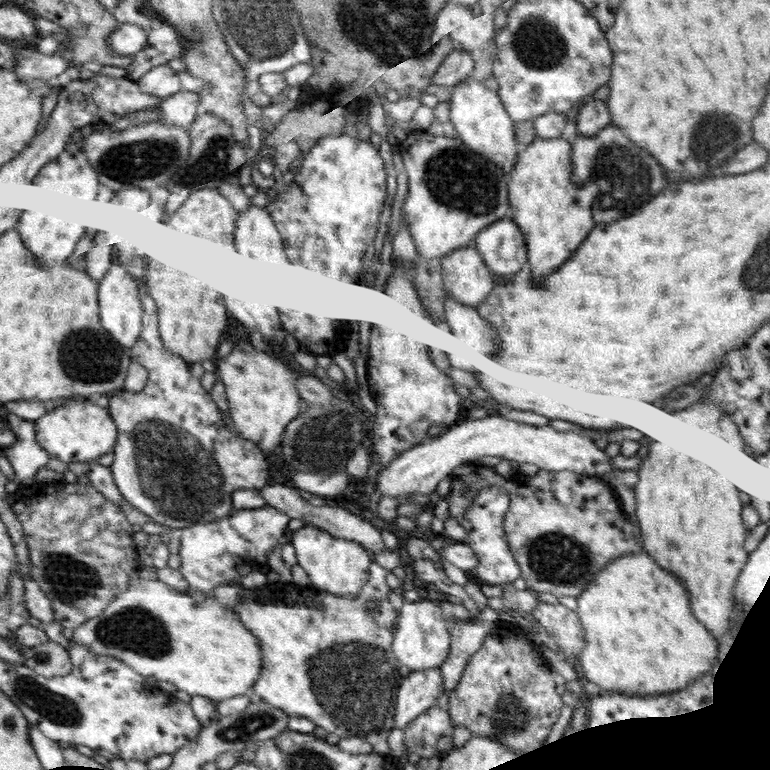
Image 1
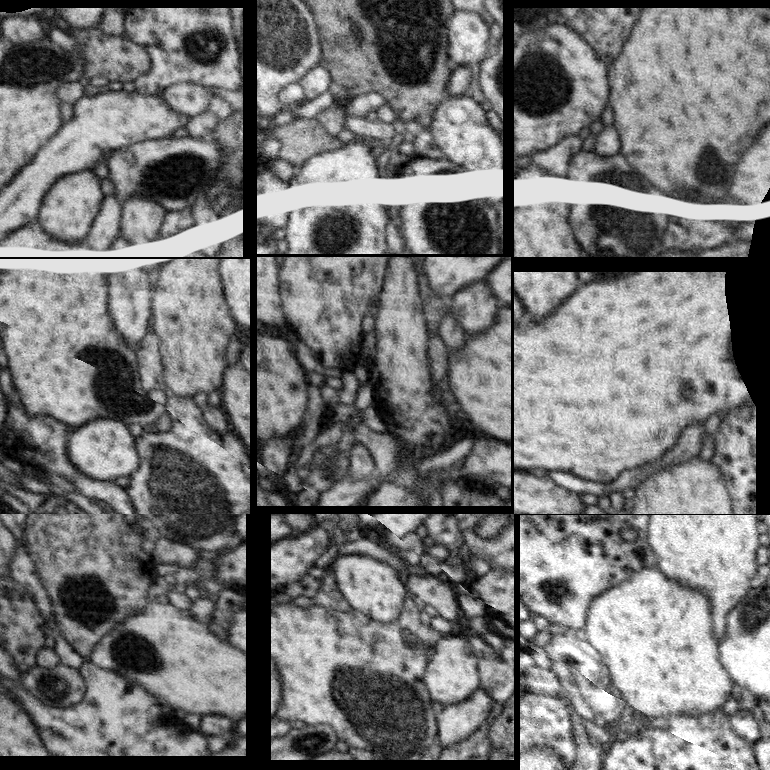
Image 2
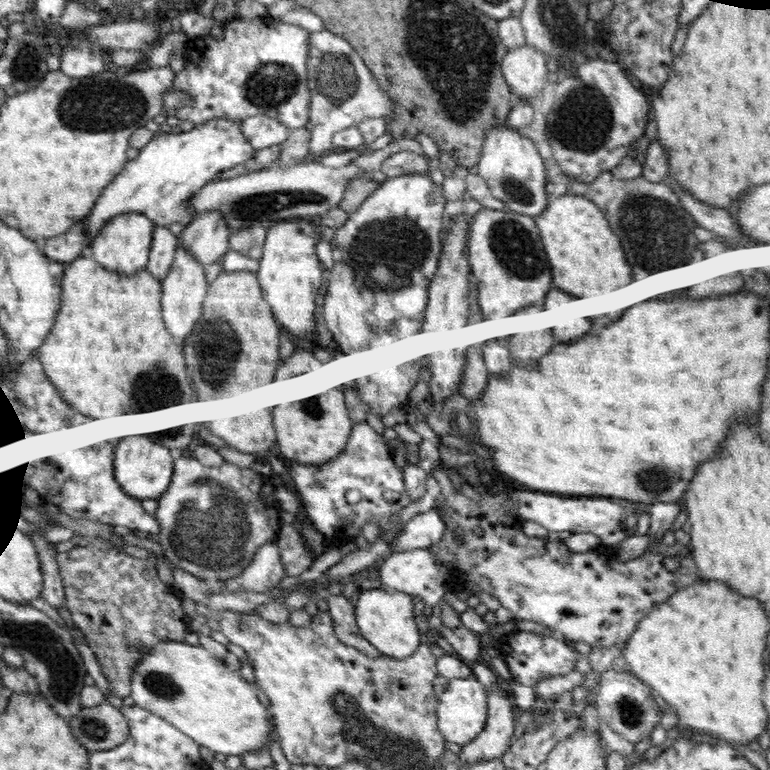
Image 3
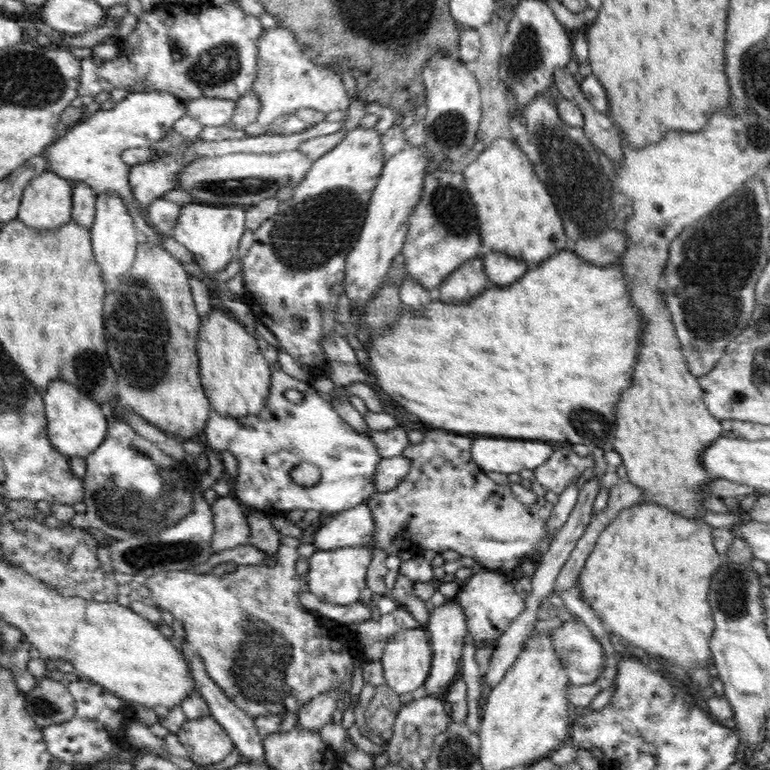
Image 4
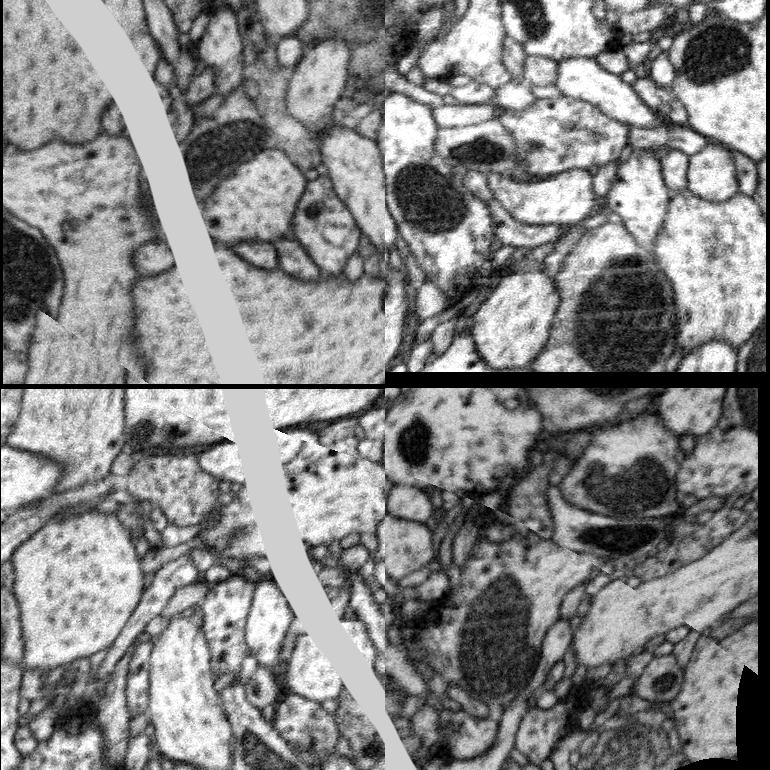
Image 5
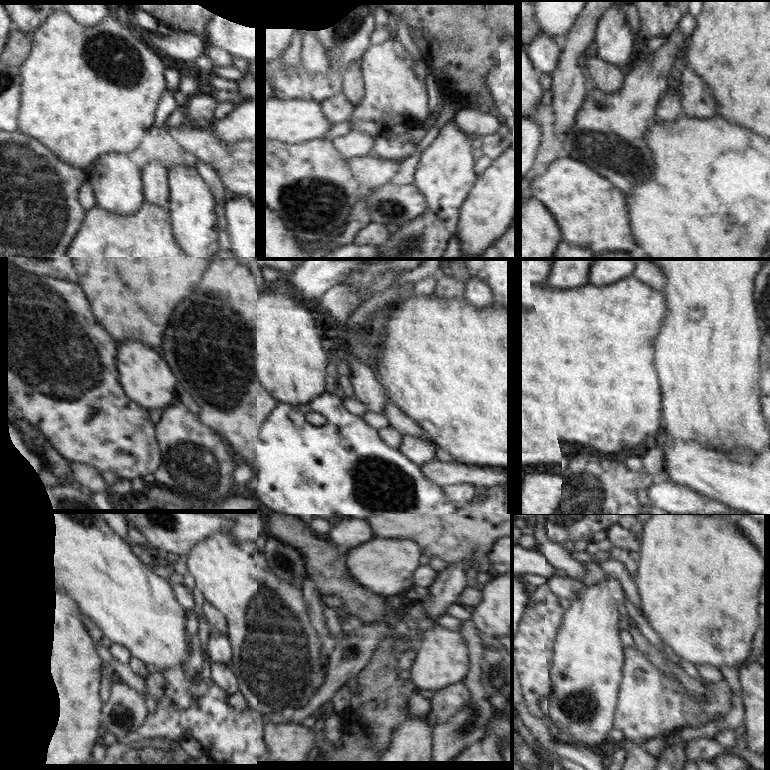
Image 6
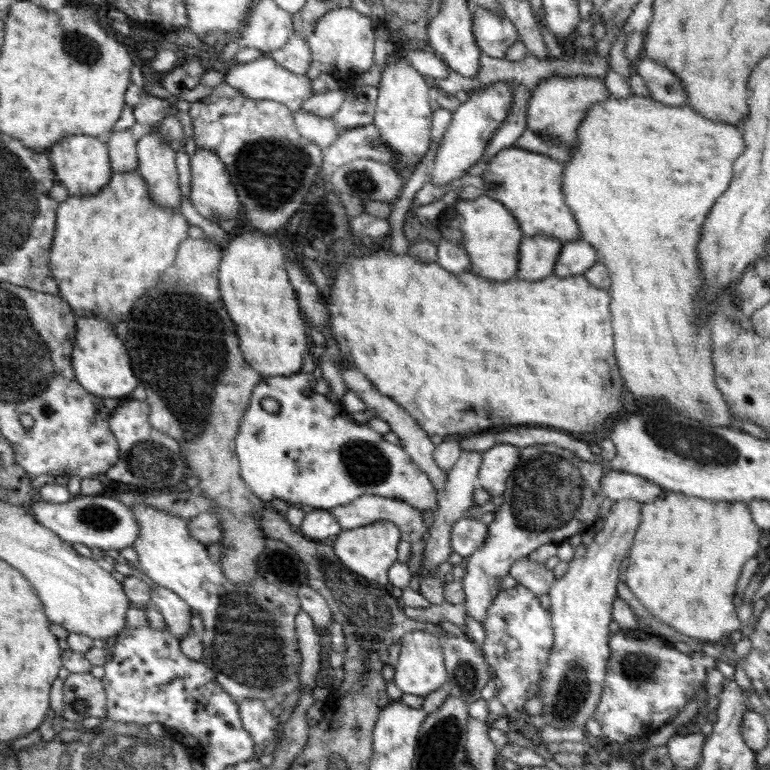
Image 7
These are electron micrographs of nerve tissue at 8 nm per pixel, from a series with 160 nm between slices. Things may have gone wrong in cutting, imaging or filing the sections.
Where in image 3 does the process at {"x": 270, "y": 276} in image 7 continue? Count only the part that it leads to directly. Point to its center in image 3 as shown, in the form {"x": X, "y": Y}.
{"x": 313, "y": 428}

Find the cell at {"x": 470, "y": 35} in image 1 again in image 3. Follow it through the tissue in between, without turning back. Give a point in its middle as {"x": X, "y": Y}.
{"x": 526, "y": 68}

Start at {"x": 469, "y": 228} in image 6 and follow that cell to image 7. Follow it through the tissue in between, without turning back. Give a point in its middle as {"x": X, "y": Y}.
{"x": 466, "y": 141}

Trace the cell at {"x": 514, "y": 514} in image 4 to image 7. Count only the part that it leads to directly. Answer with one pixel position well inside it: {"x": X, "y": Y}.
{"x": 361, "y": 512}

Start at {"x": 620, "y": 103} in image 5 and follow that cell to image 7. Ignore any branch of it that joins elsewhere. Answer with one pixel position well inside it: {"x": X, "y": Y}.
{"x": 265, "y": 79}

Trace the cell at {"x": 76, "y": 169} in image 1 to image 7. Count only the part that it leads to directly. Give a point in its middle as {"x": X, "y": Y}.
{"x": 81, "y": 162}

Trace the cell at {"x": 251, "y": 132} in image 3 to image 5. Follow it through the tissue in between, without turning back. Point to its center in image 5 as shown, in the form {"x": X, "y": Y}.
{"x": 538, "y": 71}

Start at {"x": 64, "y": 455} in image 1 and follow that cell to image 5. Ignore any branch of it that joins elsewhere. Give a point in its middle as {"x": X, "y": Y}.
{"x": 691, "y": 404}

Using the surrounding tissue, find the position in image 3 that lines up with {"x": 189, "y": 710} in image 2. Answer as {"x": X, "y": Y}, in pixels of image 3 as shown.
{"x": 230, "y": 756}

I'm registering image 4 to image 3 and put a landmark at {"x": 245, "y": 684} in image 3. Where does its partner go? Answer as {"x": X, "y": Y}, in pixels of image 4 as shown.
{"x": 187, "y": 645}

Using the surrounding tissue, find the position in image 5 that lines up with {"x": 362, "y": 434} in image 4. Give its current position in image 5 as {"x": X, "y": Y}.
{"x": 394, "y": 416}

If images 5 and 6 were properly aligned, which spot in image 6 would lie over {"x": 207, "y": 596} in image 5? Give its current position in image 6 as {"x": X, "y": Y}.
{"x": 554, "y": 595}

